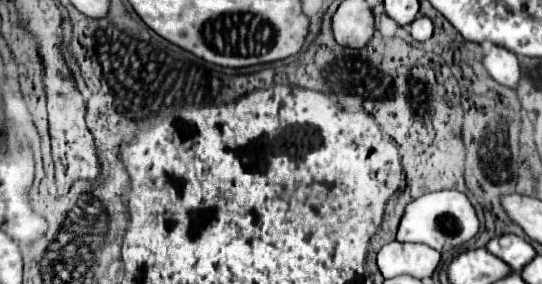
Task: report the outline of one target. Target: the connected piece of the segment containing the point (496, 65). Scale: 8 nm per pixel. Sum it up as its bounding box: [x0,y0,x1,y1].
[484,47,520,89]

